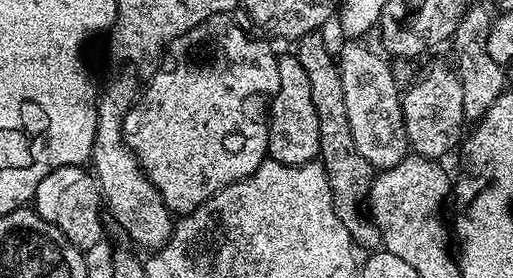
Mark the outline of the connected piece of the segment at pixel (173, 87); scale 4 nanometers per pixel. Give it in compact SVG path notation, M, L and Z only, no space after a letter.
M202 24L196 29L191 29L186 35L174 39L168 45L164 56L160 58L158 68L147 78L148 86L143 86L142 92L137 96L136 103L124 117L124 122L120 124L124 132L124 142L130 147L132 154L138 159L138 163L144 169L144 174L154 183L154 187L162 195L166 207L171 209L173 214L183 215L193 213L199 205L206 203L206 199L214 196L219 189L225 189L230 183L246 179L256 170L268 157L268 121L266 120L266 109L260 106L260 97L271 98L278 91L278 71L271 64L259 61L256 57L248 54L248 49L244 45L239 45L230 34L224 33L220 37L220 50L207 61L204 58L204 44L208 41L207 24Z

